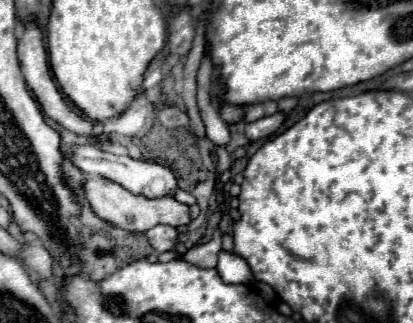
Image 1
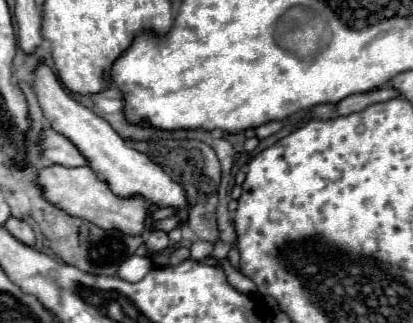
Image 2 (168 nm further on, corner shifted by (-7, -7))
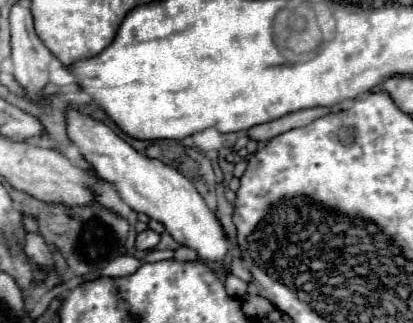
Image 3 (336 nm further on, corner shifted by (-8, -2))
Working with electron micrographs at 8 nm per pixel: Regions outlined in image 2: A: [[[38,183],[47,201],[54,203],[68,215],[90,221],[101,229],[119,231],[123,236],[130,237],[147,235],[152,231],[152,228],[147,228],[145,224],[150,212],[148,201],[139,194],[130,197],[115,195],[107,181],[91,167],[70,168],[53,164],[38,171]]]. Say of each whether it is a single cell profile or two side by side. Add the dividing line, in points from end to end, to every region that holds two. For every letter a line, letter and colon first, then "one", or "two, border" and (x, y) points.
A: one

